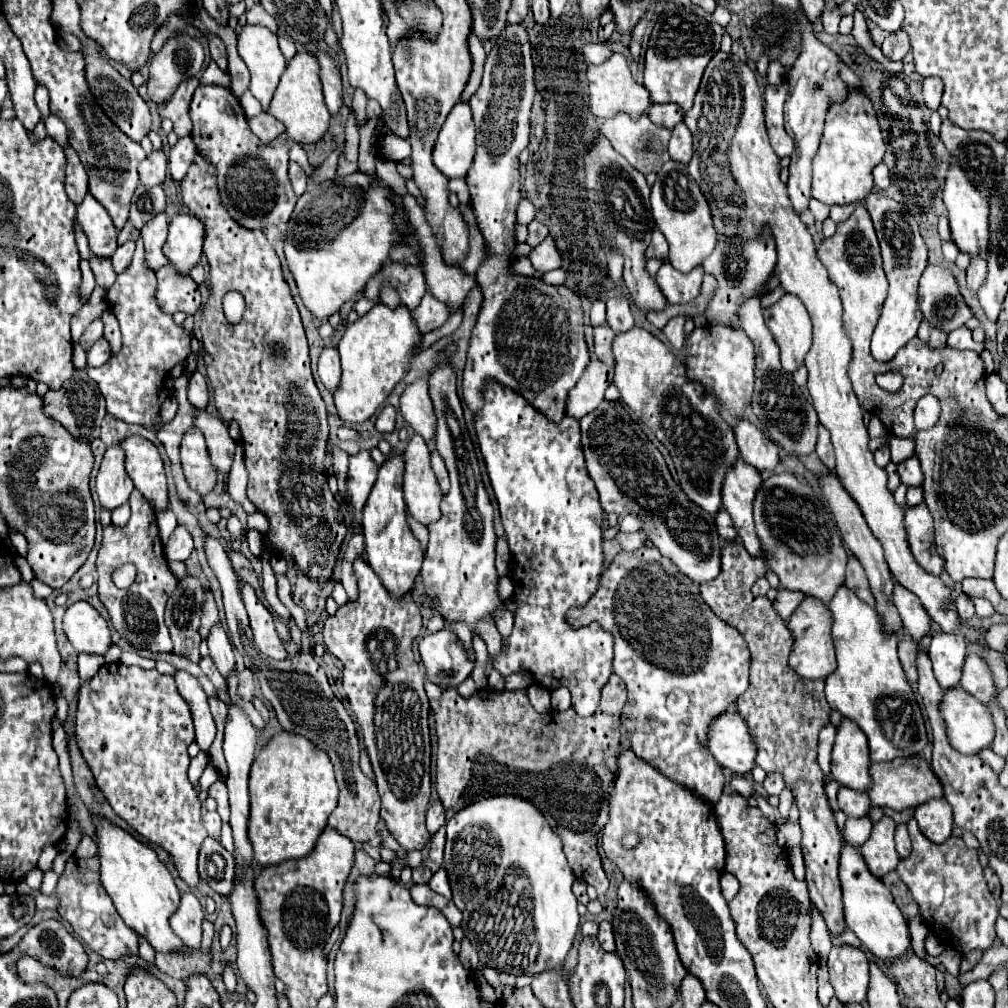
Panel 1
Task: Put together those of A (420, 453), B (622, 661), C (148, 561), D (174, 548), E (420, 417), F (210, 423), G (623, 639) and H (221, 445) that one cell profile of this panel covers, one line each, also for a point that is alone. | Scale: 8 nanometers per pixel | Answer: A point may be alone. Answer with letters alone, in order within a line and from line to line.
A
B G
C
D
E
F H

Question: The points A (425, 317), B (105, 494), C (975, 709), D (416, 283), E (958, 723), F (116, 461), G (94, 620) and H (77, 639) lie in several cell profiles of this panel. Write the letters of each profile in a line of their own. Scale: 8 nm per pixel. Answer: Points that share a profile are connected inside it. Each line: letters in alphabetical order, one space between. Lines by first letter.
A
B F
C E
D
G H

